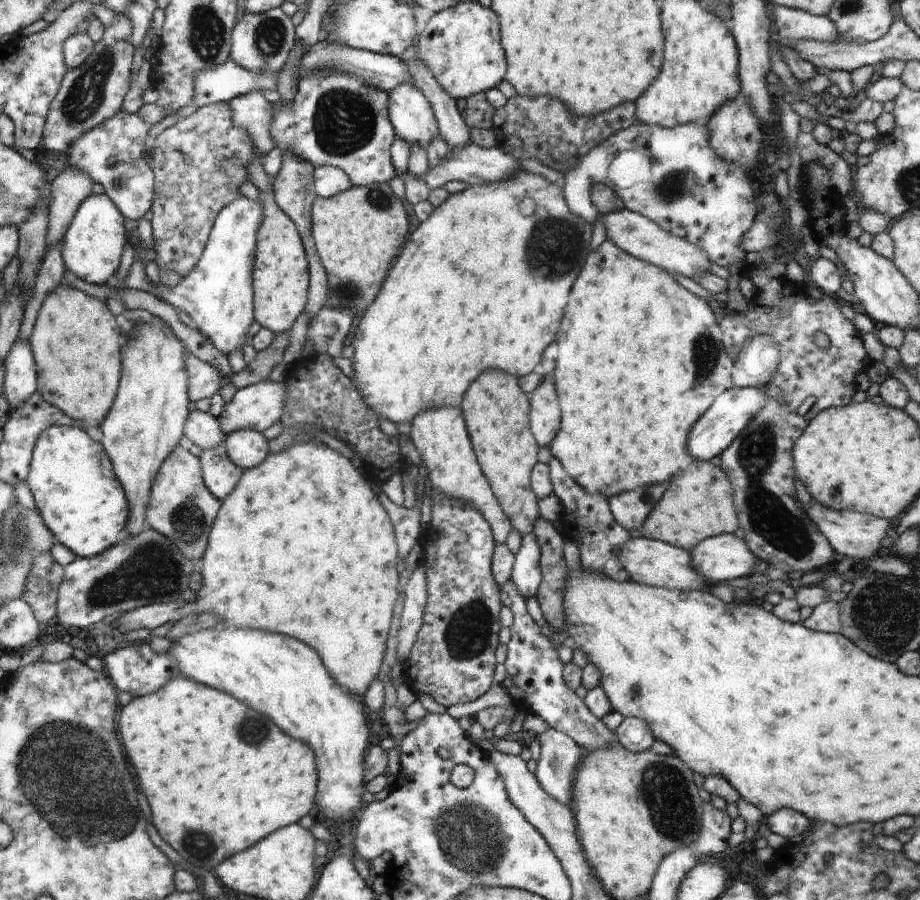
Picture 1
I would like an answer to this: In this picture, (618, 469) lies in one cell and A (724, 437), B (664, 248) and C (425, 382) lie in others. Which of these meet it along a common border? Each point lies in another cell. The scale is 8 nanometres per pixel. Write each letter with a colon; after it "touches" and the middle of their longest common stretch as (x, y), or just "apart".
A: touches (698, 418)
B: touches (637, 257)
C: touches (569, 294)

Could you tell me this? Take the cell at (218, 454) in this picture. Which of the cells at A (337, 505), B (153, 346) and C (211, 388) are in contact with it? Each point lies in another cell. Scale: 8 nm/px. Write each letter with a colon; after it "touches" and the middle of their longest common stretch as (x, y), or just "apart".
A: touches (233, 487)
B: apart
C: apart

